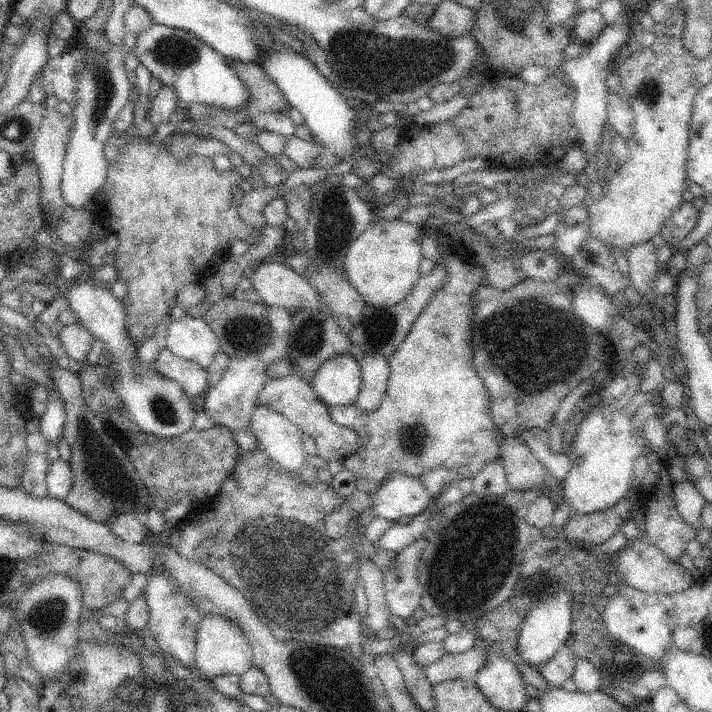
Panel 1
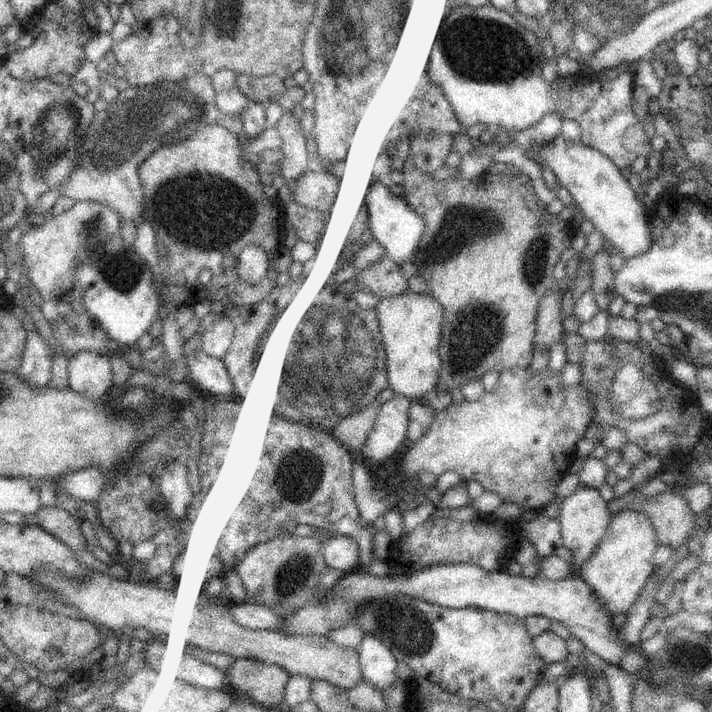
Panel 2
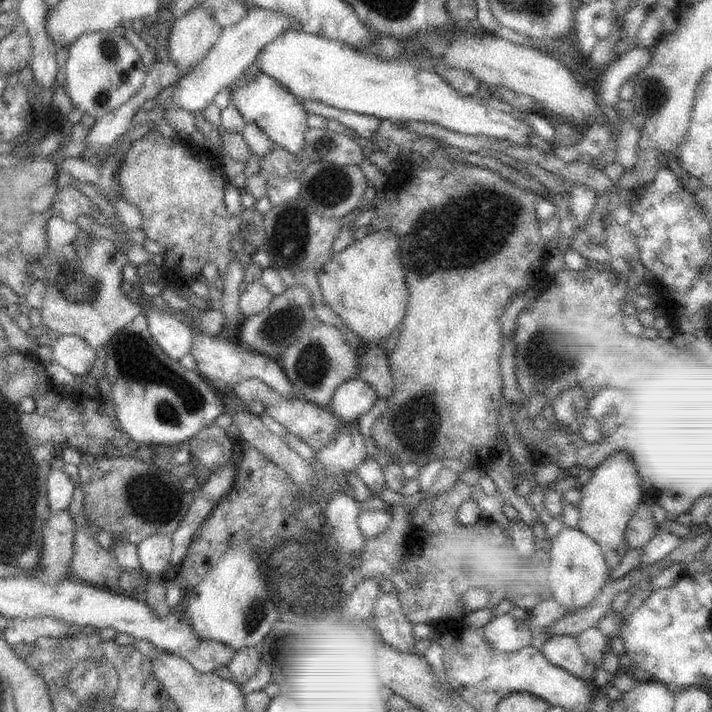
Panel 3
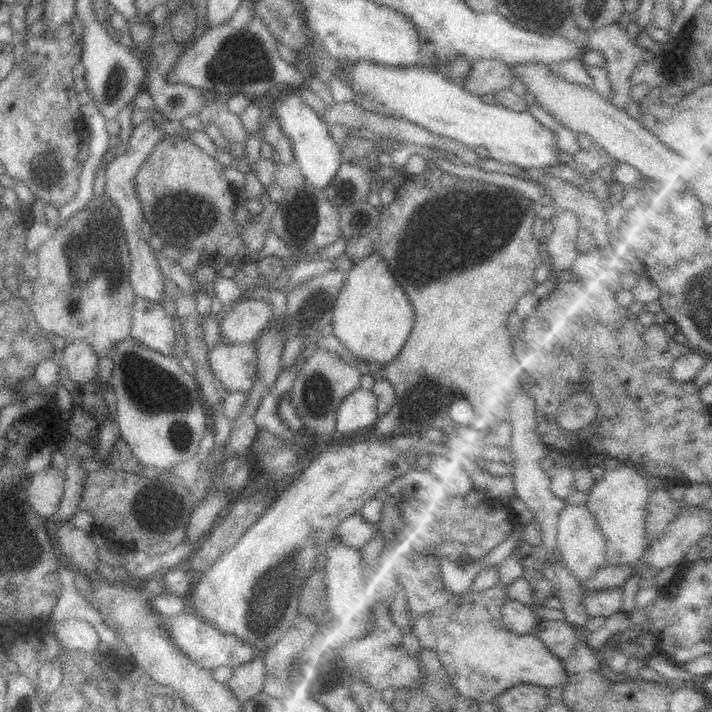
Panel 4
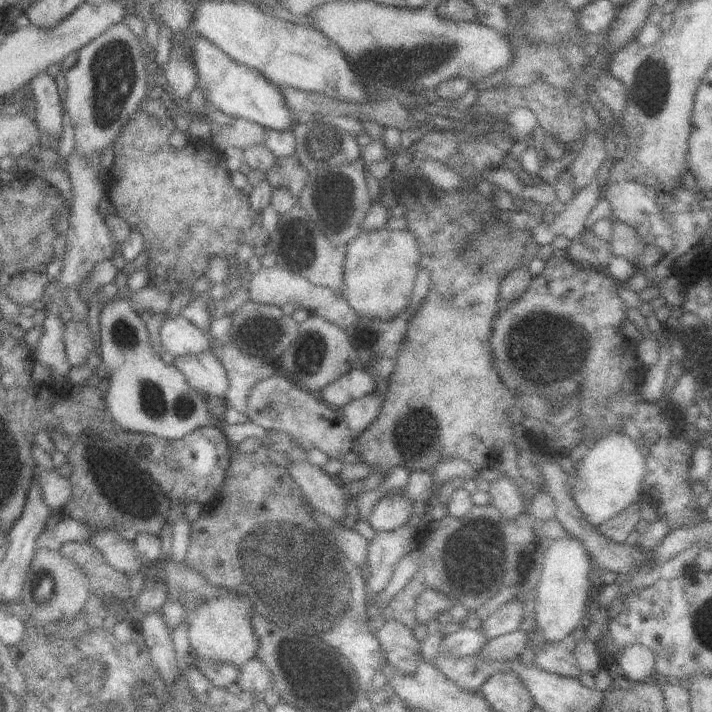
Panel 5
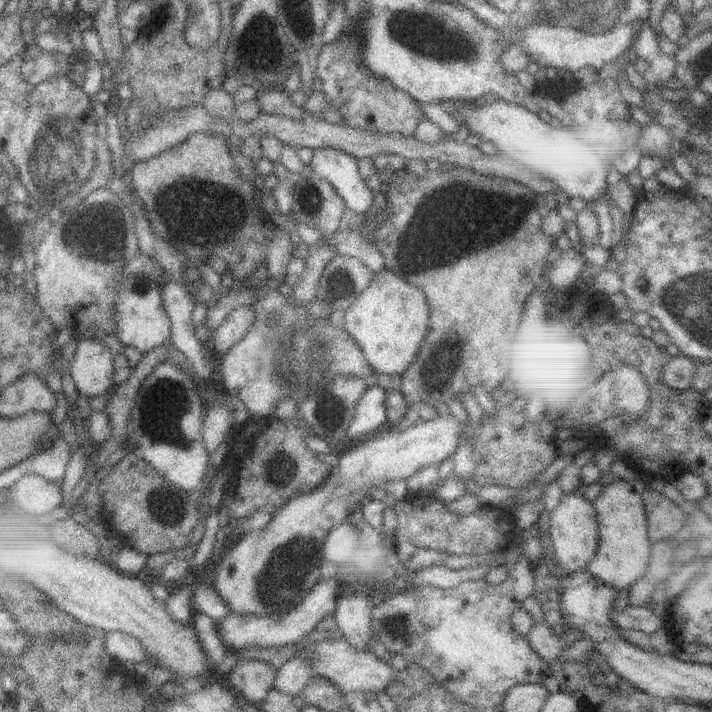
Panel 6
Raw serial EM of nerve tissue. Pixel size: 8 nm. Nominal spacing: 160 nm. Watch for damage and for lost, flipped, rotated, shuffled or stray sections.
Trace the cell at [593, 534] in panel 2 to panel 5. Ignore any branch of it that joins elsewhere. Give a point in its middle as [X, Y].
[563, 596]

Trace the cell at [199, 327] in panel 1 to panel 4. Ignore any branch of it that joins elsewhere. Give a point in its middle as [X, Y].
[153, 326]

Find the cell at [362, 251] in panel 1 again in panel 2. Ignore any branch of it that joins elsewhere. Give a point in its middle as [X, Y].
[411, 324]

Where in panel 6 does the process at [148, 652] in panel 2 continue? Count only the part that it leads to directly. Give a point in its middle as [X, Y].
[119, 646]

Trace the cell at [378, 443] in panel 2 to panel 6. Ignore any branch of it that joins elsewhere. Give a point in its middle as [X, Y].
[371, 412]

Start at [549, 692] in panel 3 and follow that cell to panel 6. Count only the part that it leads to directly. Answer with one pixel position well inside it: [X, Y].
[464, 635]

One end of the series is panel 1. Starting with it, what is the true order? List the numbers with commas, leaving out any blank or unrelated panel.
1, 5, 3, 4, 6, 2

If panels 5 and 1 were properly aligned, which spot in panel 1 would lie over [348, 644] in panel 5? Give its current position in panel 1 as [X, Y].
[348, 644]

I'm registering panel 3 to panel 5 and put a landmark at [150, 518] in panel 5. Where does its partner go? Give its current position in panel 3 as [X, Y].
[155, 515]

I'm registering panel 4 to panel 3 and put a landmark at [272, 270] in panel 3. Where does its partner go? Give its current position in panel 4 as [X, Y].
[277, 273]

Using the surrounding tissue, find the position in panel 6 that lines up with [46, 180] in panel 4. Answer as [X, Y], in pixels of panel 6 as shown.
[50, 175]

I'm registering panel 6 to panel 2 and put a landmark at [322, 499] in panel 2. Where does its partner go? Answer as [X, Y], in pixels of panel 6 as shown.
[309, 494]

